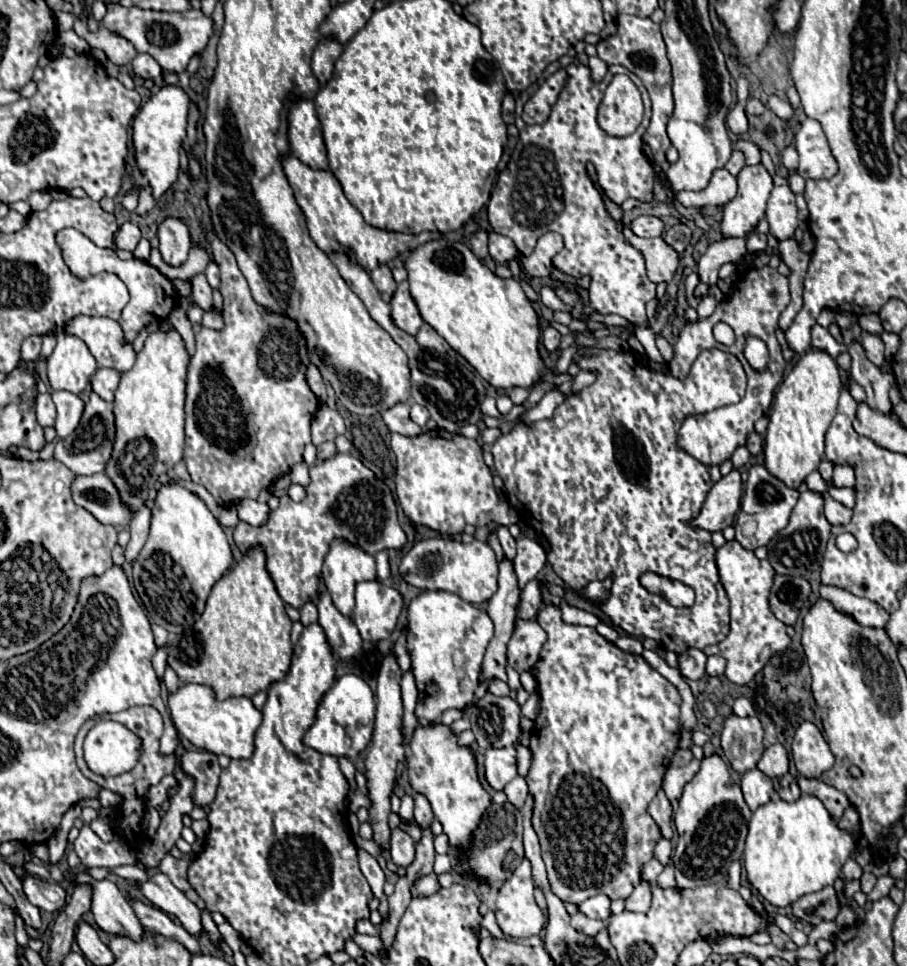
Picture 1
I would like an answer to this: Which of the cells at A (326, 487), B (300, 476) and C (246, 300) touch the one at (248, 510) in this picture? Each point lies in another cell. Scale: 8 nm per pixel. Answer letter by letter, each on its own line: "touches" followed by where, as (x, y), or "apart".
A: touches (256, 525)
B: apart
C: touches (244, 498)

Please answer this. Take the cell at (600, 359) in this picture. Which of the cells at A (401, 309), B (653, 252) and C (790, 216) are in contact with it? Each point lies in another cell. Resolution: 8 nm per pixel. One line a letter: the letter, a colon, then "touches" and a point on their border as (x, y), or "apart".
A: apart
B: apart
C: apart

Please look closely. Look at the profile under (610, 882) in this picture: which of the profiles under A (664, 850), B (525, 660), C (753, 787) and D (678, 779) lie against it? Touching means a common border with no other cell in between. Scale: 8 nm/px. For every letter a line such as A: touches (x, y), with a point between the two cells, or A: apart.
A: touches (655, 845)
B: touches (544, 642)
C: apart
D: touches (663, 777)

